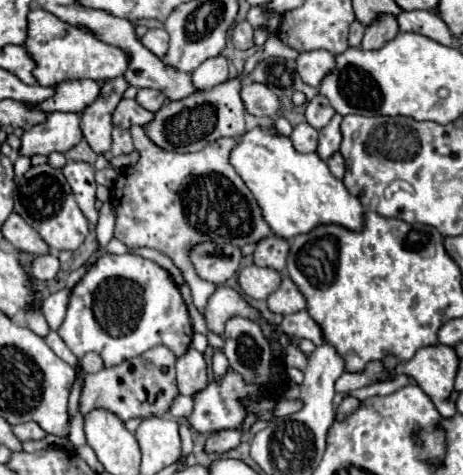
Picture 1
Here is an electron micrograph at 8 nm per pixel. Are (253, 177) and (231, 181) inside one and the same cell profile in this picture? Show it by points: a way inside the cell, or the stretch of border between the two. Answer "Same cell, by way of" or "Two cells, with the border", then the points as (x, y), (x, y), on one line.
Two cells, with the border (238, 139), (237, 147), (230, 153), (230, 163), (259, 203), (261, 214), (269, 228), (271, 228), (272, 233)

